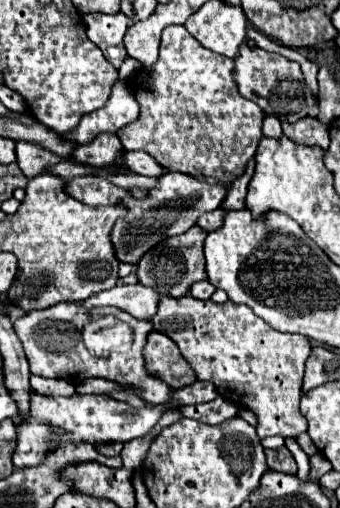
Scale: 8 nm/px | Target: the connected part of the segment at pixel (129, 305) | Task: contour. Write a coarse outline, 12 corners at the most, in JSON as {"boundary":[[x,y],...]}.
{"boundary":[[119,284],[83,302],[85,308],[115,306],[147,320],[157,312],[153,288]]}

